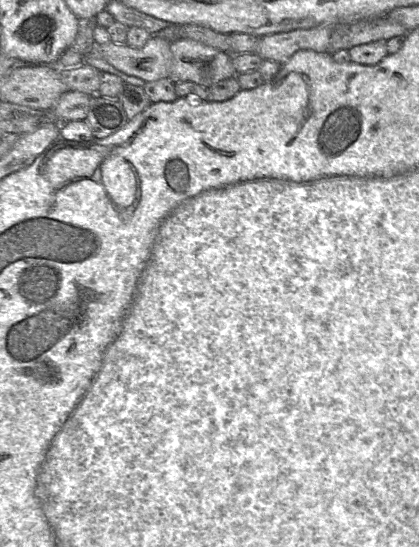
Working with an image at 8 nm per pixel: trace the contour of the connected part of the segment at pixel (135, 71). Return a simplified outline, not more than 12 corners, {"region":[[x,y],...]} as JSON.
{"region":[[171,42],[93,43],[91,56],[145,82],[167,78]]}

